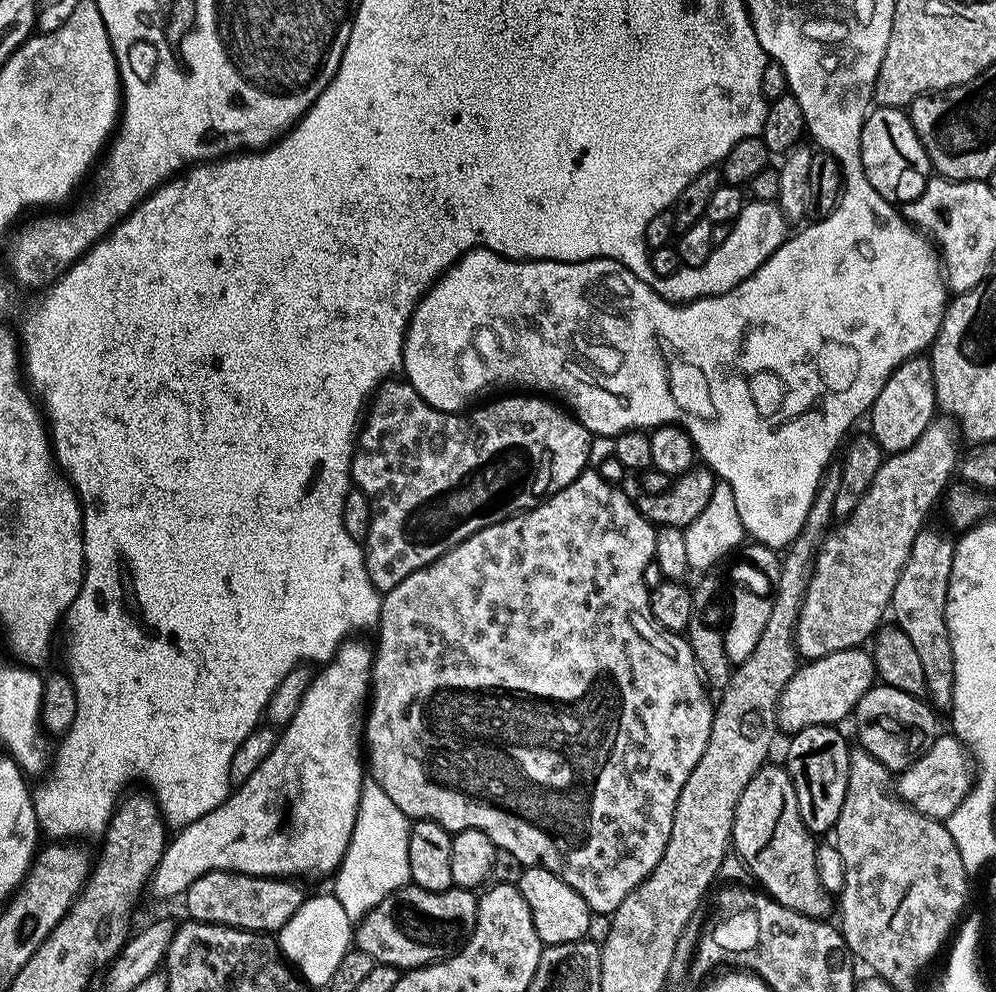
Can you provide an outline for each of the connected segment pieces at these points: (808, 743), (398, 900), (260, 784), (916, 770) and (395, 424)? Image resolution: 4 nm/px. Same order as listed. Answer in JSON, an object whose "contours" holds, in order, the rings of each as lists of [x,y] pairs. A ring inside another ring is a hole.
{"contours":[[[[823,724],[822,726],[810,726],[806,730],[795,733],[788,744],[788,777],[792,779],[794,794],[798,794],[798,814],[802,814],[802,822],[808,831],[813,834],[820,832],[831,833],[838,822],[838,814],[842,814],[842,802],[846,802],[846,786],[850,778],[850,743],[840,733],[839,727]]],[[[415,886],[399,888],[359,919],[354,928],[355,947],[370,954],[376,964],[401,970],[434,964],[457,951],[474,930],[477,899],[475,891],[455,886],[445,892]]],[[[360,638],[349,639],[340,645],[334,653],[334,658],[327,661],[313,675],[310,690],[306,690],[306,698],[302,698],[302,706],[298,706],[298,714],[294,714],[294,718],[290,718],[290,722],[283,725],[282,731],[277,735],[274,750],[270,750],[270,758],[266,758],[266,762],[262,762],[262,766],[258,766],[258,770],[254,770],[254,774],[250,774],[250,778],[246,778],[246,782],[239,785],[228,799],[222,801],[214,810],[210,810],[210,814],[202,814],[202,818],[185,824],[175,833],[176,837],[173,840],[171,837],[165,843],[162,858],[152,873],[150,892],[156,896],[176,896],[179,892],[180,895],[187,893],[189,886],[208,872],[241,872],[247,876],[275,876],[277,878],[301,878],[300,876],[327,876],[328,878],[336,872],[343,862],[352,831],[355,828],[360,792],[366,781],[366,768],[362,763],[362,721],[365,719],[366,705],[370,700],[373,659],[373,649],[369,645],[367,648]]],[[[955,734],[947,735],[937,735],[928,751],[919,756],[909,768],[899,773],[894,784],[895,795],[901,800],[905,800],[922,814],[941,822],[958,809],[958,804],[971,790],[974,779],[974,764],[969,753]]],[[[389,378],[376,389],[366,411],[362,417],[362,427],[359,429],[356,446],[352,450],[352,483],[359,491],[368,495],[372,502],[372,521],[366,541],[366,551],[364,553],[364,565],[370,574],[370,582],[381,594],[389,592],[402,578],[414,574],[422,566],[434,562],[442,554],[446,554],[454,546],[458,546],[466,538],[478,534],[478,530],[486,530],[486,526],[494,526],[506,518],[515,516],[517,512],[525,512],[528,508],[533,508],[541,500],[546,500],[558,490],[570,486],[574,478],[578,478],[580,472],[589,467],[588,455],[592,452],[593,437],[580,425],[579,420],[571,411],[563,407],[555,408],[551,404],[551,399],[541,398],[536,394],[520,394],[524,396],[504,396],[501,400],[496,400],[493,404],[488,404],[485,408],[480,408],[472,416],[472,424],[464,417],[464,414],[454,412],[443,412],[434,406],[430,406],[414,390],[414,386],[400,378]]]]}

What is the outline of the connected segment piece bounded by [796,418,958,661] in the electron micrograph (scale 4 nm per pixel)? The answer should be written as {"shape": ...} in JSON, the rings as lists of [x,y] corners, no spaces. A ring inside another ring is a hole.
{"shape":[[[932,419],[930,426],[922,430],[914,446],[885,455],[878,466],[878,474],[874,474],[874,482],[870,482],[858,506],[854,506],[849,516],[843,517],[831,529],[830,534],[820,541],[820,547],[816,549],[816,559],[812,562],[812,577],[808,579],[796,623],[796,651],[805,661],[817,660],[838,650],[859,648],[875,637],[882,624],[880,619],[884,612],[886,616],[889,611],[894,586],[898,586],[898,578],[908,565],[916,536],[925,527],[924,519],[927,518],[932,503],[939,496],[941,499],[945,495],[953,479],[951,476],[957,471],[956,440],[958,441],[958,429],[955,420]]]}

